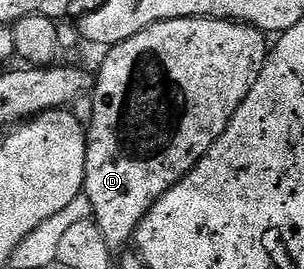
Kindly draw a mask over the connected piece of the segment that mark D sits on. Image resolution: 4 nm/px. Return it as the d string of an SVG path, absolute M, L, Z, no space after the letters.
M184 17L183 19L171 19L170 21L160 21L143 31L139 35L131 35L123 43L112 46L109 53L101 61L101 70L96 70L95 84L91 90L91 100L93 102L93 114L87 122L87 136L85 146L87 147L87 159L85 160L85 187L83 195L91 203L93 208L92 220L97 222L99 231L103 231L103 239L107 239L109 248L117 251L120 245L125 245L134 240L137 228L141 220L151 211L151 207L171 187L175 187L181 182L192 169L211 151L211 147L227 131L229 120L239 111L239 103L247 99L251 87L255 87L255 79L265 66L267 56L266 34L255 28L253 25L242 25L240 21L220 21L214 17Z

